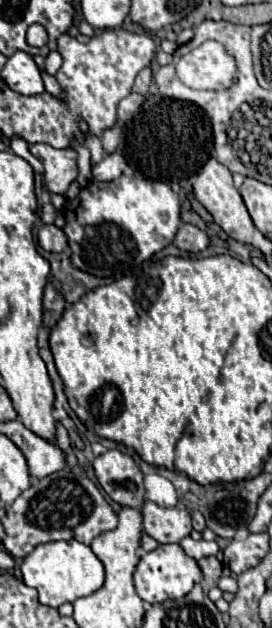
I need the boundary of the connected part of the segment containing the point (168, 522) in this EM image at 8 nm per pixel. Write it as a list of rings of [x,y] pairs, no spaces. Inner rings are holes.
[[[147,501],[143,505],[143,529],[159,543],[179,543],[193,531],[191,513],[187,509],[159,507]]]

